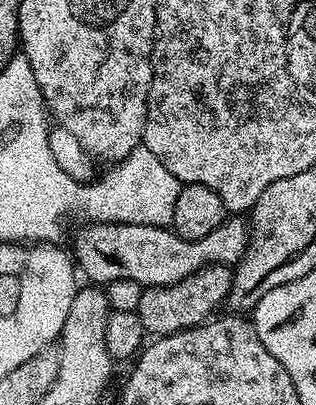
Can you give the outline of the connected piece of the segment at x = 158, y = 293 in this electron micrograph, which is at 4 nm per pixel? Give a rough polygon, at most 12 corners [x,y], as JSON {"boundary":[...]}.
{"boundary":[[209,264],[145,288],[136,313],[150,337],[206,323],[229,298],[233,268]]}

